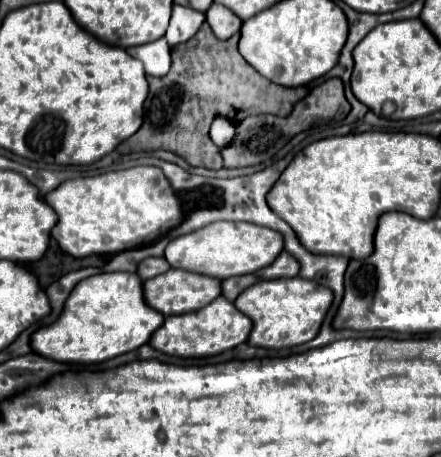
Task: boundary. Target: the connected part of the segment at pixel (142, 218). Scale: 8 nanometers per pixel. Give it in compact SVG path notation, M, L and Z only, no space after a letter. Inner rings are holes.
M136 166L100 176L66 180L44 196L44 200L58 214L58 222L50 236L74 258L90 254L116 254L146 246L182 222L180 200L162 170L156 166Z

